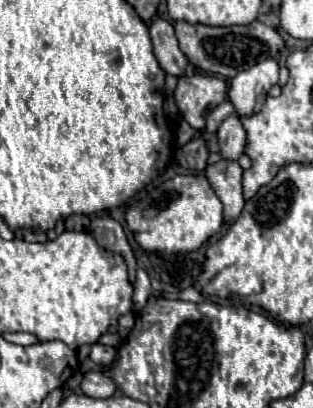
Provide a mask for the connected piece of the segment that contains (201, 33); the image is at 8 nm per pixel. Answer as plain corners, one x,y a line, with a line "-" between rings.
176,21
174,29
180,41
182,53
204,73
222,75
224,79
232,79
238,71
244,71
268,57
274,57
284,47
284,41
280,39
280,35
272,27
260,21
254,21
244,27
238,27
238,25
236,27
206,27
200,23

